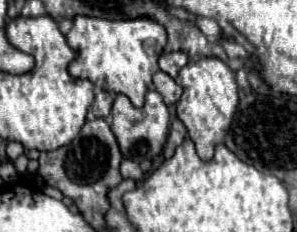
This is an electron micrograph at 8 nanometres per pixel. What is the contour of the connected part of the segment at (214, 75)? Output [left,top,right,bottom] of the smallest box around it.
[175,57,239,161]

